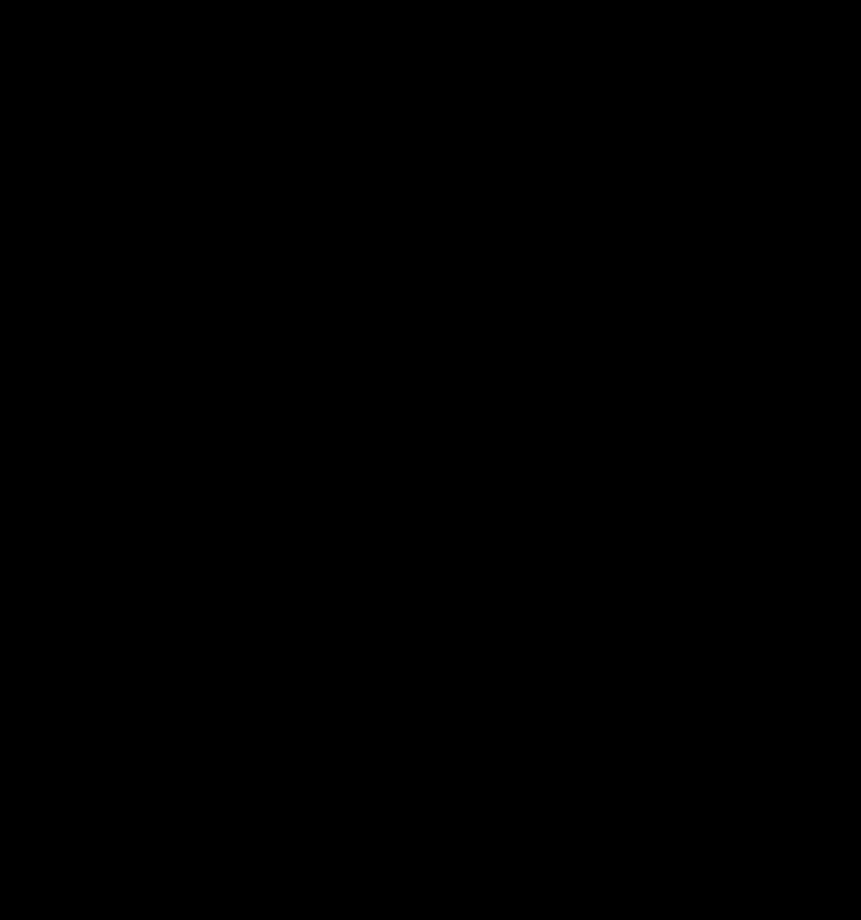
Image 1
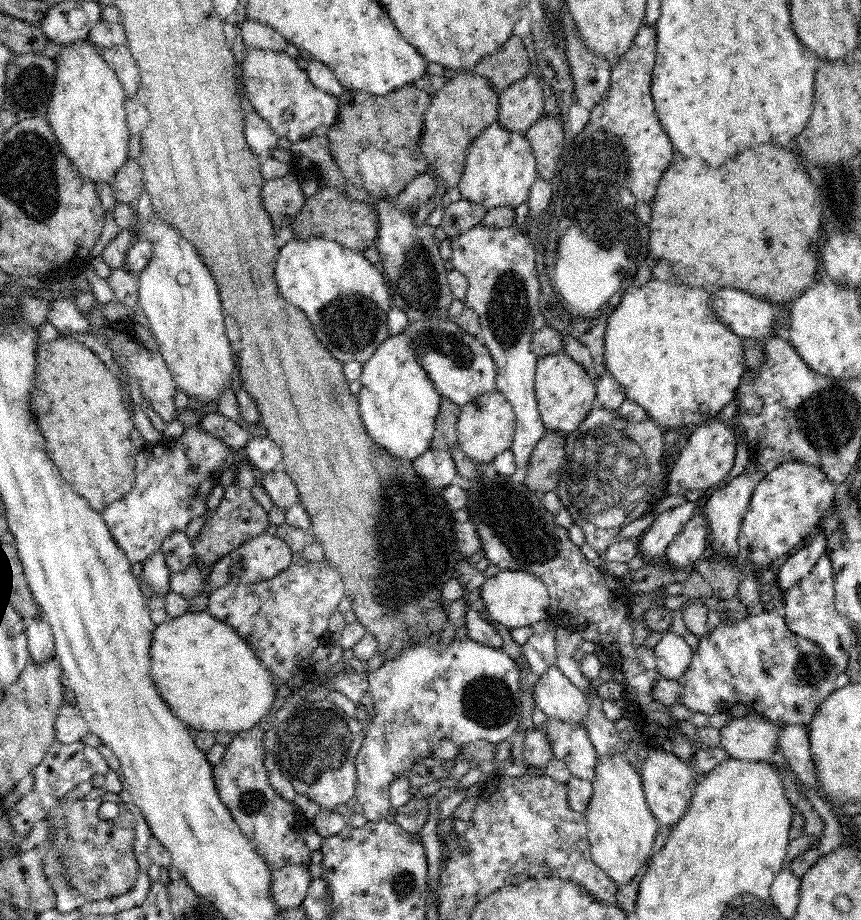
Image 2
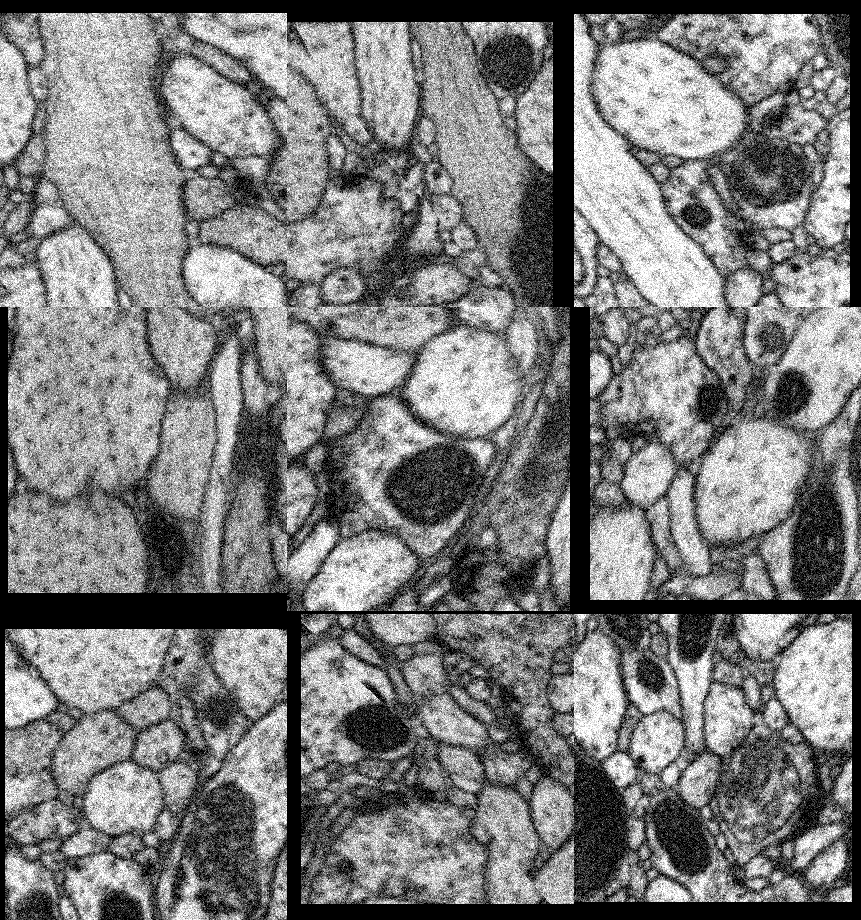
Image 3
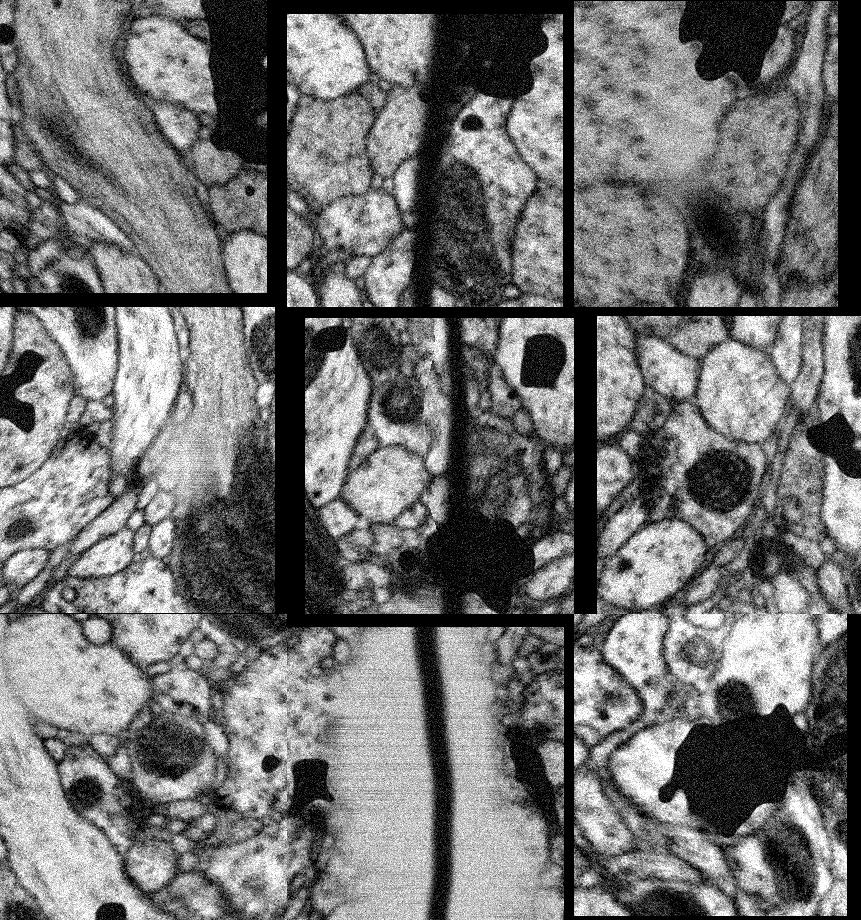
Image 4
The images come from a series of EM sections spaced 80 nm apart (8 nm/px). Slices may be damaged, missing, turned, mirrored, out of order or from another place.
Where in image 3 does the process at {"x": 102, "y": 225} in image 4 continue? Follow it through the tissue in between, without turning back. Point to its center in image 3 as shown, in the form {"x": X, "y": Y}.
{"x": 48, "y": 219}

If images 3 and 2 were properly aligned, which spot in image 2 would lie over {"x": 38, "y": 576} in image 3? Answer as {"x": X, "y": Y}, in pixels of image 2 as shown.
{"x": 706, "y": 227}

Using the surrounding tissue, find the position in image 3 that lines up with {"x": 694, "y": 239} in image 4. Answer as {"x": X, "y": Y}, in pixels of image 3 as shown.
{"x": 148, "y": 546}

